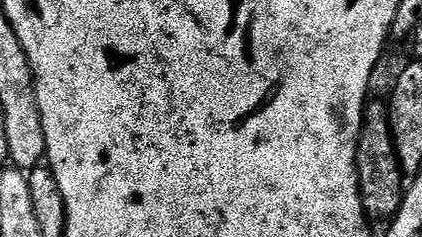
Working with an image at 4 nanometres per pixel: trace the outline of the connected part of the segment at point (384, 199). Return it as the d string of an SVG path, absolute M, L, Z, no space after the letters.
M368 102L363 109L363 132L359 135L359 188L363 198L363 209L372 220L390 221L403 207L405 174L399 163L398 151L391 128L391 113L386 102Z

